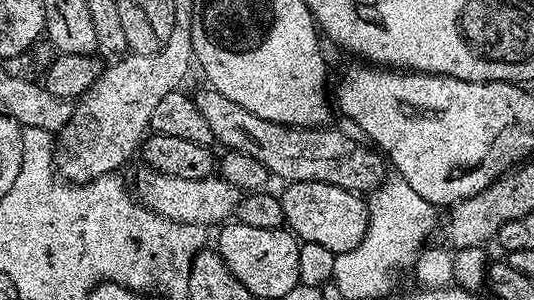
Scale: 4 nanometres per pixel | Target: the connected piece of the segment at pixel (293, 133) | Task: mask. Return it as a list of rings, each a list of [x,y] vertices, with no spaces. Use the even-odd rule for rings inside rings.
[[[203,86],[199,93],[194,93],[193,99],[197,110],[201,112],[205,122],[209,124],[209,130],[213,130],[216,141],[223,148],[240,152],[255,158],[265,166],[275,180],[282,182],[329,182],[329,186],[341,186],[350,192],[360,194],[370,194],[376,188],[382,186],[384,180],[389,176],[389,164],[386,159],[374,147],[366,143],[358,144],[351,136],[346,136],[343,132],[334,132],[331,126],[316,126],[313,128],[295,128],[292,124],[278,124],[269,118],[260,118],[249,110],[245,110],[237,102],[229,102],[225,94],[221,94],[216,88]]]

